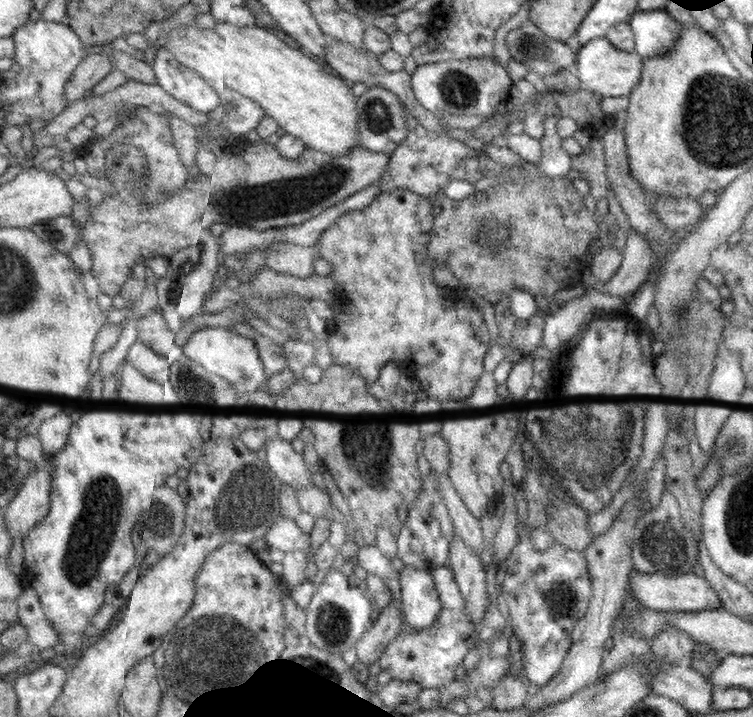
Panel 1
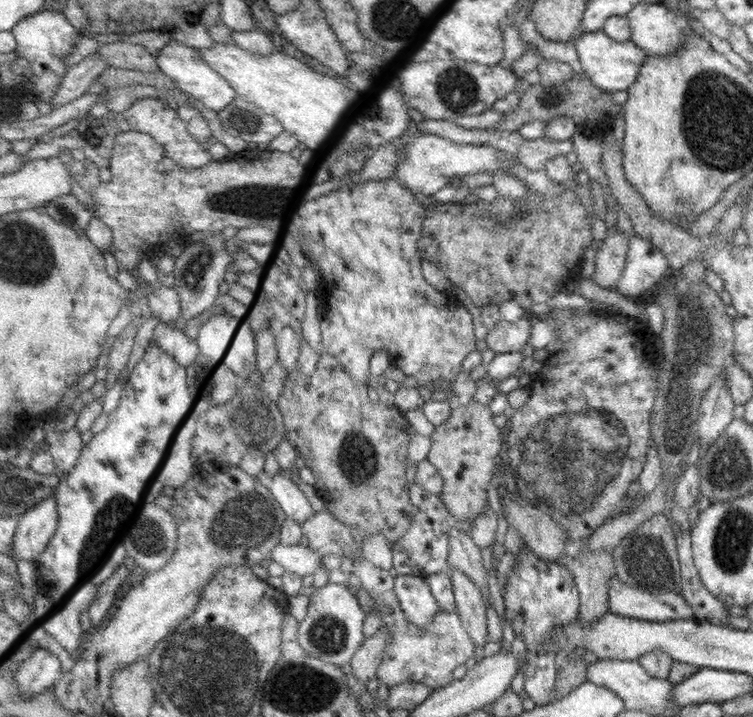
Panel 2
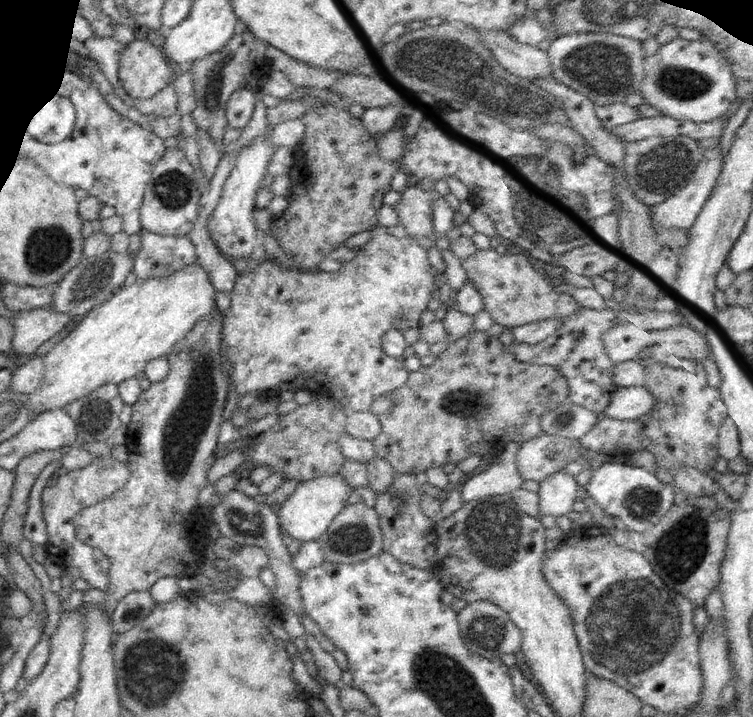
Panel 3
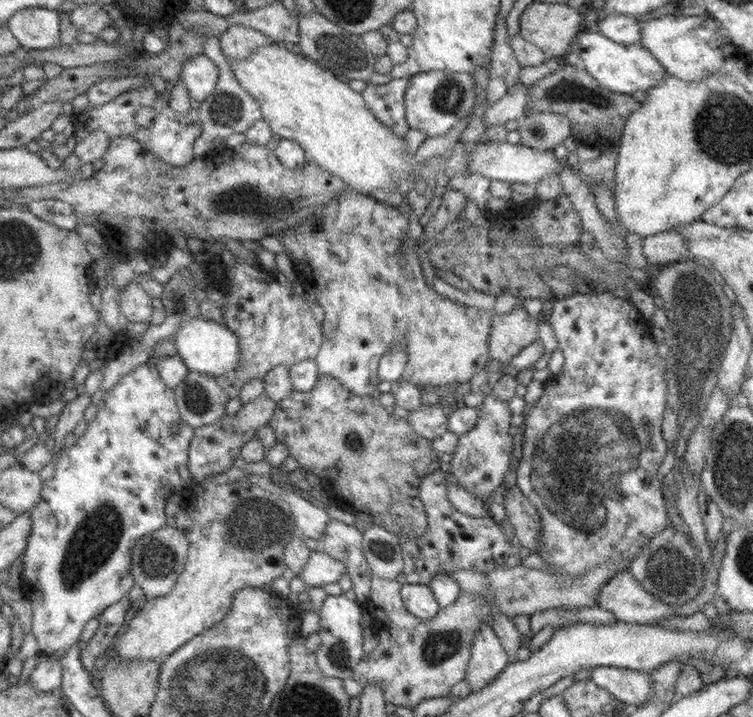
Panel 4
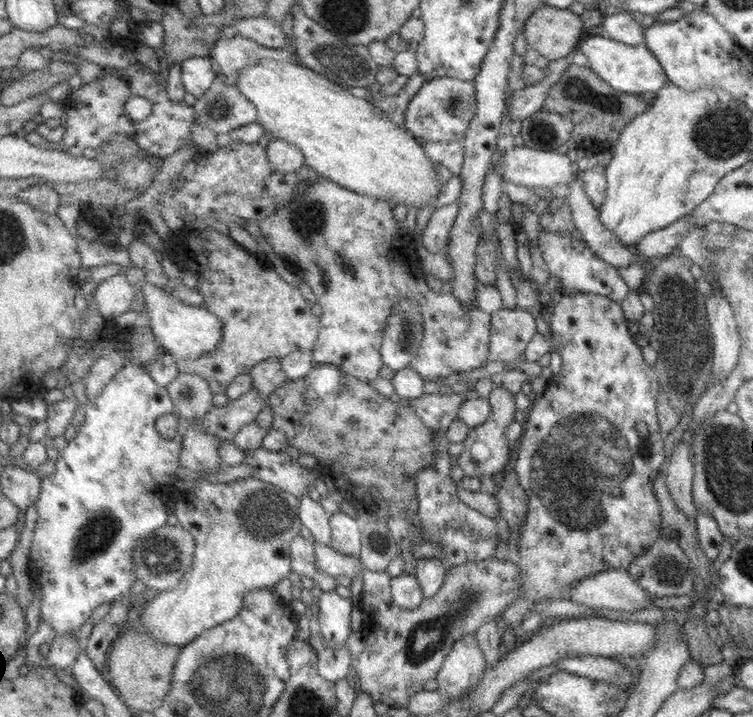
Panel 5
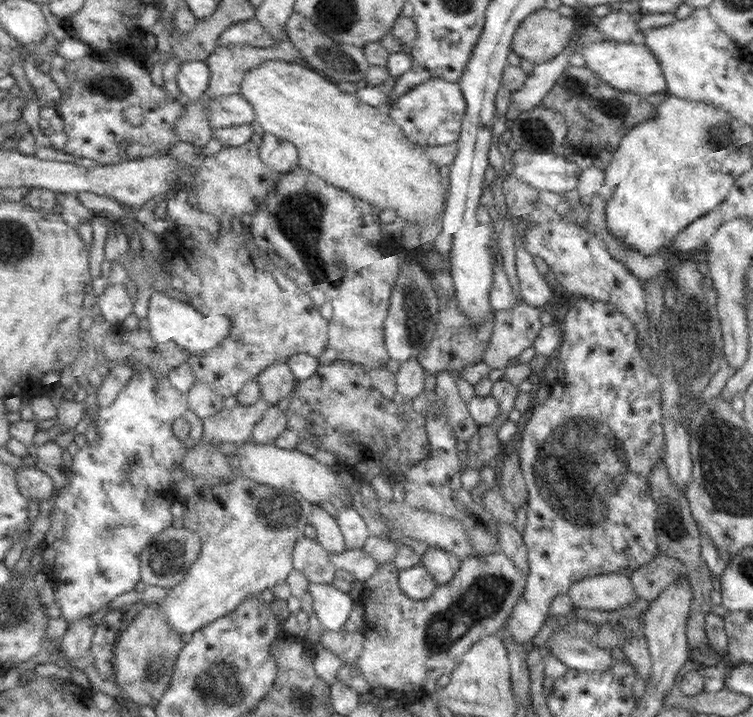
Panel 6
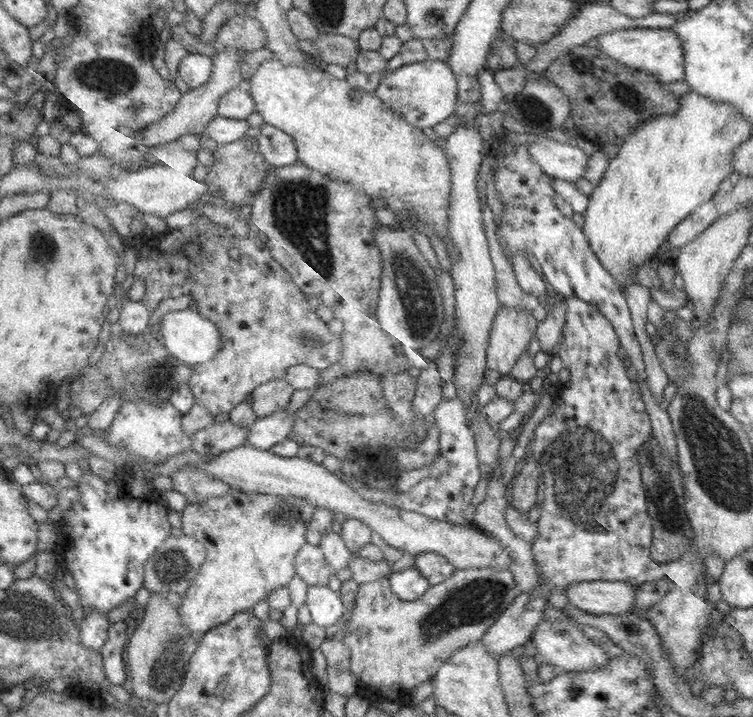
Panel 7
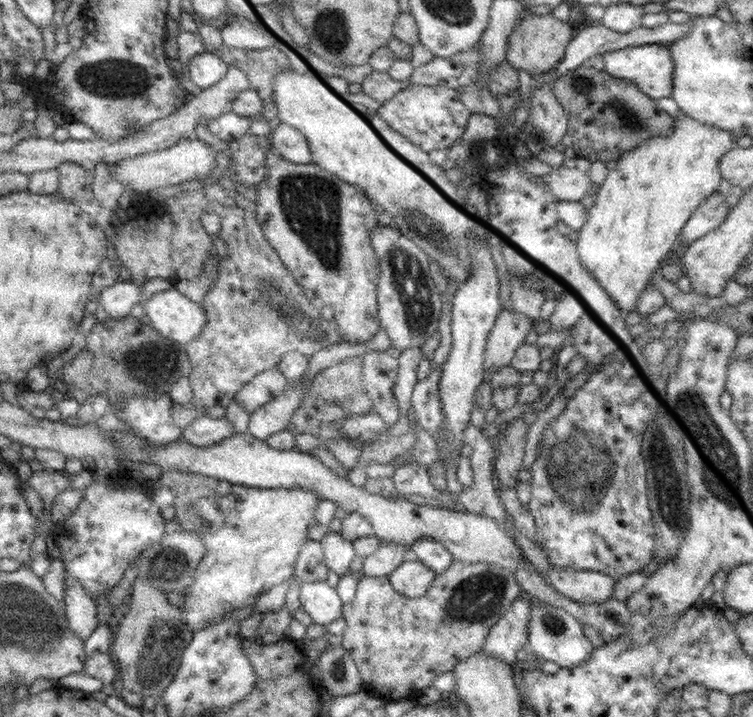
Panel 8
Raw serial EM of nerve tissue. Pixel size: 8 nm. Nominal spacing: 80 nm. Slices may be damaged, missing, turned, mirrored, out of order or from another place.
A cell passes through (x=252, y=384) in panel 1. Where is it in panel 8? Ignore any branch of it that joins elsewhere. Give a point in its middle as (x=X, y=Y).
(x=169, y=313)

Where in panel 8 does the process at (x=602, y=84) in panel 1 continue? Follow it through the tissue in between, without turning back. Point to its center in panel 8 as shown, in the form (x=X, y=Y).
(x=649, y=67)

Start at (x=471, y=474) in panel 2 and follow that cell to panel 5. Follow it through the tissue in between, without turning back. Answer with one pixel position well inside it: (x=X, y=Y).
(x=491, y=433)

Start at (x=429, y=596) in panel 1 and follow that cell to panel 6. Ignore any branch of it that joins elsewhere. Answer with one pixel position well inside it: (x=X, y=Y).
(x=416, y=582)

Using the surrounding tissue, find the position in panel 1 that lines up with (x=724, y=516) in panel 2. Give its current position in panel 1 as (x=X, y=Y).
(x=736, y=500)

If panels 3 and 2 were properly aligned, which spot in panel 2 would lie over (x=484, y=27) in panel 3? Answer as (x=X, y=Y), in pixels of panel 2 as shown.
(x=739, y=354)

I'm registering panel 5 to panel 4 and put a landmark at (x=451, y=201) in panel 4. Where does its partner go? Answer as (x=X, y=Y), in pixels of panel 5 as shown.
(x=457, y=201)

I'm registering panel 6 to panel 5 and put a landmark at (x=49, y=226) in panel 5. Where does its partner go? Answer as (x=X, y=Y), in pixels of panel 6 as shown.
(x=57, y=235)

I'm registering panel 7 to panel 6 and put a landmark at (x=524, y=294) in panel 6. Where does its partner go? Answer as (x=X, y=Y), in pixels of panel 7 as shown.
(x=521, y=287)

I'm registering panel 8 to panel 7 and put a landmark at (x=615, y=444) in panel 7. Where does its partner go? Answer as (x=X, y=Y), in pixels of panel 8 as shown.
(x=621, y=440)

